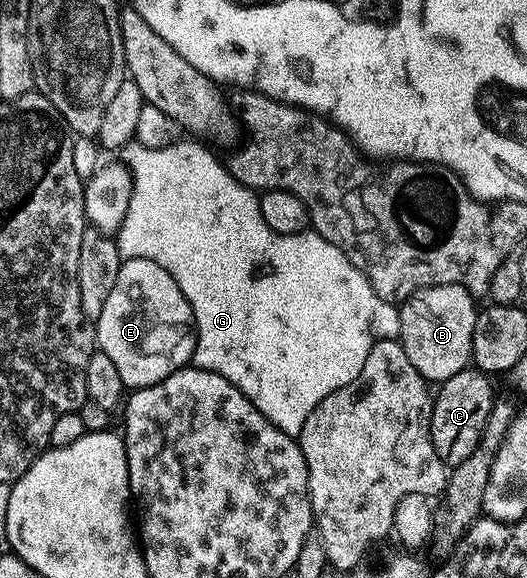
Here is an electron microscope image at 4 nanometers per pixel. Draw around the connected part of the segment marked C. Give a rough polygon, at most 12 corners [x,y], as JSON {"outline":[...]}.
{"outline":[[477,368],[437,387],[430,439],[447,467],[472,452],[496,395]]}

